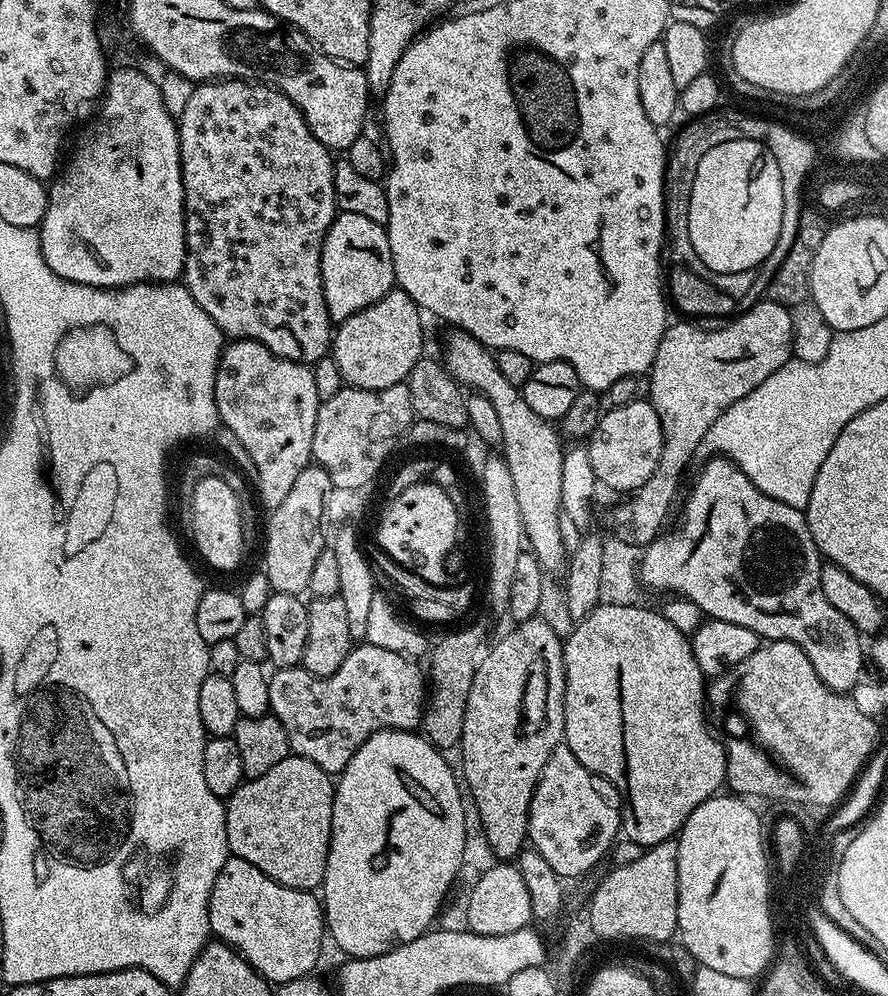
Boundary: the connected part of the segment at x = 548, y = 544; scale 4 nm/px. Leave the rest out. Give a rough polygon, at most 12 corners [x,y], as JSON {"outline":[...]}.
{"outline":[[470,333],[442,363],[490,398],[527,547],[563,573],[562,436]]}

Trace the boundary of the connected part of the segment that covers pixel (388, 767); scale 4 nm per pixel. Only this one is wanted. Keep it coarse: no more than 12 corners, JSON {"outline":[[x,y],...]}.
{"outline":[[419,731],[334,784],[322,907],[345,957],[433,927],[466,800]]}

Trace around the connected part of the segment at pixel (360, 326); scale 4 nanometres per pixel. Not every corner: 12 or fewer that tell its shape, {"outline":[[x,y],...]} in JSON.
{"outline":[[393,290],[339,321],[341,381],[405,383],[425,355],[422,310]]}

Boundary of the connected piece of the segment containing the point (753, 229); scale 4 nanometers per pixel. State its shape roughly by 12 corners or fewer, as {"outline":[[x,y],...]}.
{"outline":[[764,144],[702,154],[688,240],[718,274],[759,269],[782,230]]}

